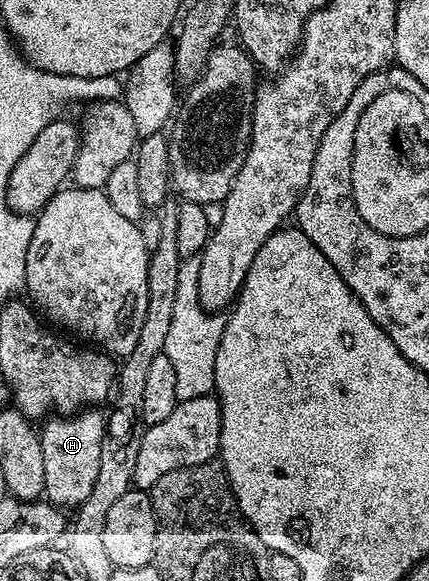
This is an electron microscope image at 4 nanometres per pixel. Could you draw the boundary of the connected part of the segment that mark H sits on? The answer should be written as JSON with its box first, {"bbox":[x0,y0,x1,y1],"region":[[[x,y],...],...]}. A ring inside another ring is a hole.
{"bbox":[39,408,106,508],"region":[[[85,408],[80,412],[72,416],[53,416],[44,423],[45,426],[40,427],[39,435],[43,450],[43,461],[44,461],[44,479],[46,480],[44,497],[48,501],[52,502],[54,506],[58,508],[66,508],[65,506],[70,506],[70,508],[76,508],[83,504],[83,500],[87,500],[87,496],[91,496],[91,488],[95,488],[95,476],[99,476],[99,452],[101,451],[101,445],[103,444],[103,436],[105,435],[105,420],[106,415],[104,413],[100,414],[100,409],[97,408]]]}

